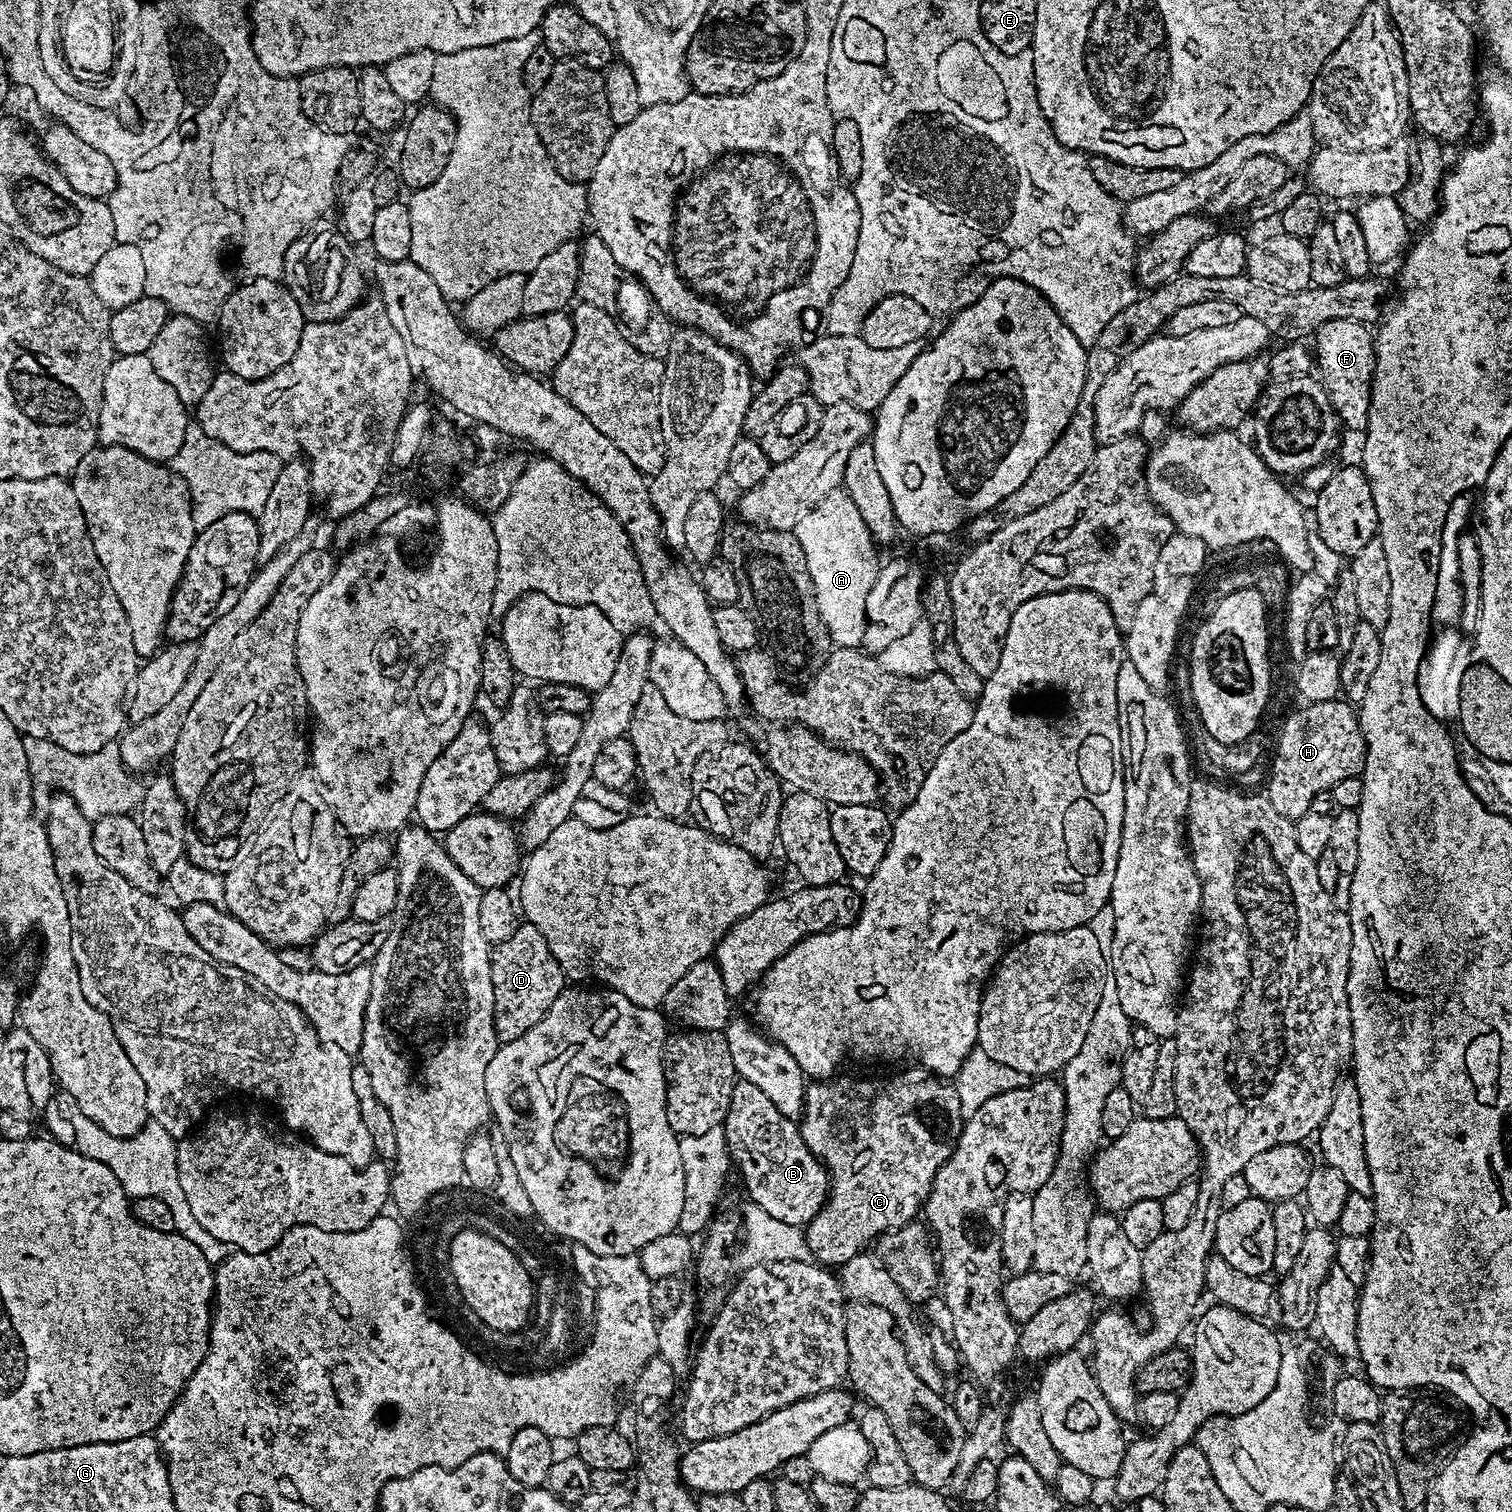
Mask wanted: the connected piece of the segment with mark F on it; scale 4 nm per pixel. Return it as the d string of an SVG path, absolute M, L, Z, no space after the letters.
M1334 318L1334 322L1326 322L1316 331L1314 343L1314 364L1339 423L1343 427L1345 424L1352 432L1363 433L1368 427L1368 415L1372 405L1372 377L1376 374L1376 342L1373 329L1350 318Z

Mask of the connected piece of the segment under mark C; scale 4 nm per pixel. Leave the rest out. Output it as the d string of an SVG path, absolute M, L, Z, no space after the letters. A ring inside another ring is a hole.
M908 1067L912 1068L885 1080L855 1080L840 1074L807 1085L804 1110L798 1119L800 1137L827 1169L829 1190L818 1214L804 1228L804 1237L812 1260L821 1266L850 1262L850 1258L861 1255L867 1249L864 1247L867 1244L869 1247L883 1232L913 1223L932 1188L936 1172L952 1157L962 1127L955 1087L941 1082L925 1068Z

